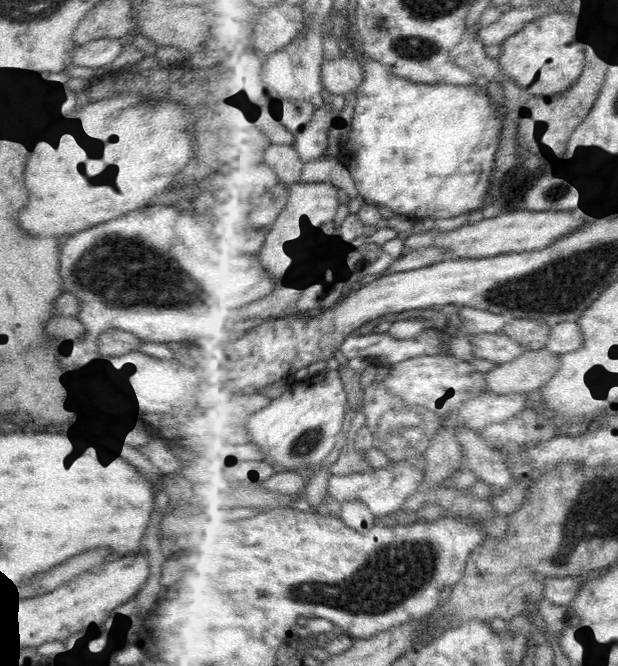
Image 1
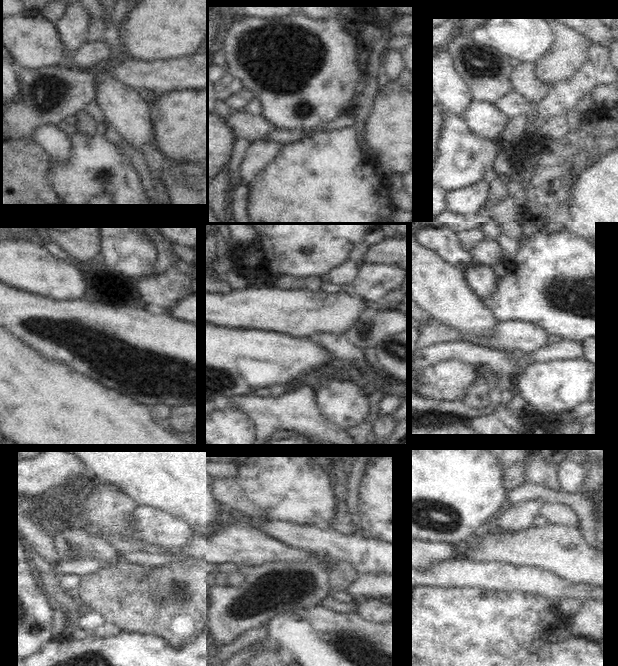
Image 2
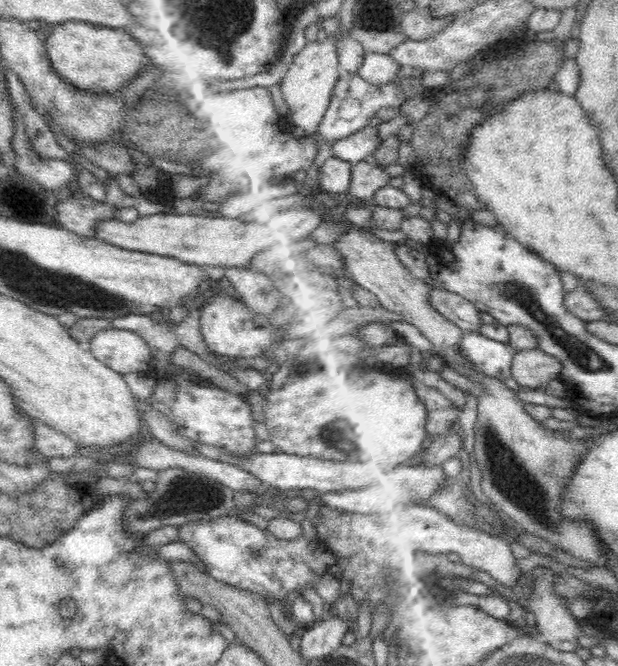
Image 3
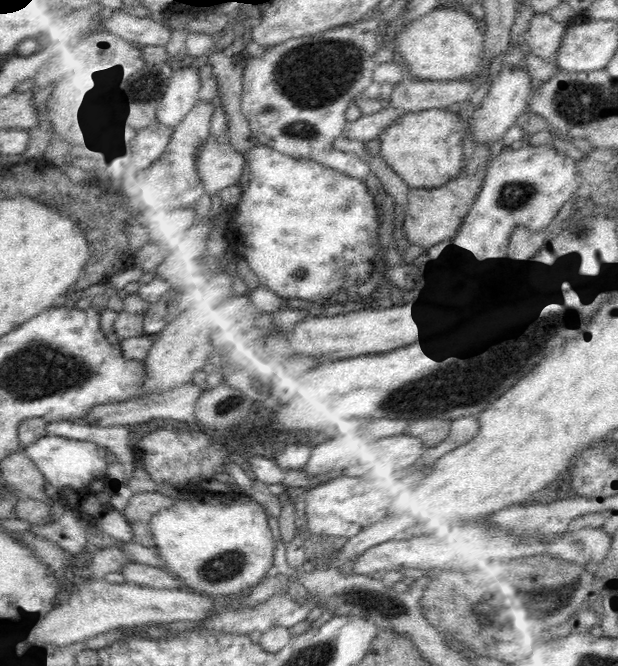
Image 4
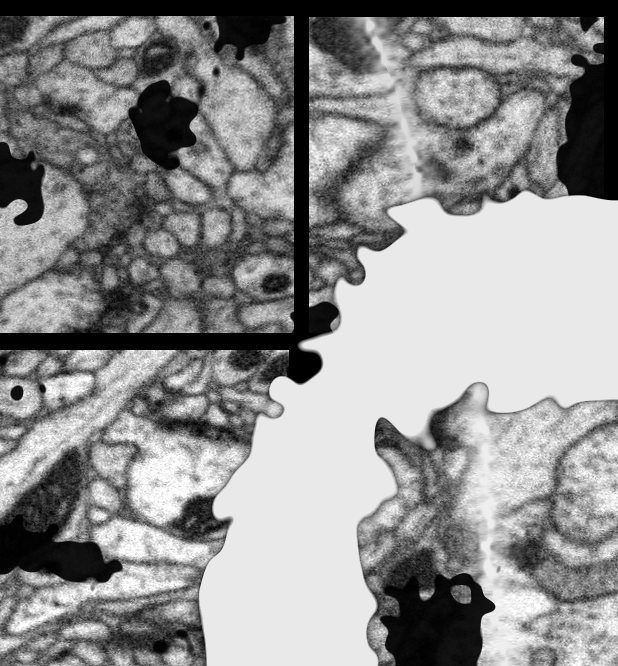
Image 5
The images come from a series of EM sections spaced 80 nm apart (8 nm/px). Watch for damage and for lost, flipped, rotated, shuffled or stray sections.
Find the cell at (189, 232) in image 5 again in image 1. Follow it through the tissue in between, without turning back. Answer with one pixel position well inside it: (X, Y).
(286, 162)

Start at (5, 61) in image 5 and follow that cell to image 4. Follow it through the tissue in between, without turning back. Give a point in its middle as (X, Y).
(18, 110)

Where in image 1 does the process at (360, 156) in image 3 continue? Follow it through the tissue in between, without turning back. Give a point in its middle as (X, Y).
(295, 116)

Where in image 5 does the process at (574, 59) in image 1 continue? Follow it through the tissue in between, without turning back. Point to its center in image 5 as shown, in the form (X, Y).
(457, 98)

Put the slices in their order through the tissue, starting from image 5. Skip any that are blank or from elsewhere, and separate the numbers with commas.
5, 3, 2, 4, 1

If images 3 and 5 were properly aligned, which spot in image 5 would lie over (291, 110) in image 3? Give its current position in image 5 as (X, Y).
(267, 137)

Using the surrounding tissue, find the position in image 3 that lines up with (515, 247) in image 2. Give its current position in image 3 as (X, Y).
(439, 226)

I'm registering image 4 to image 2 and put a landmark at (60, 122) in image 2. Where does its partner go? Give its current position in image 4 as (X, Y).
(556, 133)

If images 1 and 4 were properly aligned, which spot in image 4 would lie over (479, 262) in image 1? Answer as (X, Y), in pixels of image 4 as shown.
(383, 360)

